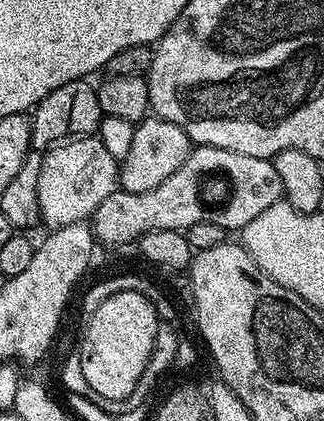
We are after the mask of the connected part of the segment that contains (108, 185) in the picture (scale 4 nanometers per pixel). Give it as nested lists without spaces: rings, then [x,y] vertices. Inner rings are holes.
[[[98,136],[69,138],[57,142],[42,157],[42,168],[38,172],[38,208],[40,222],[48,228],[57,230],[66,224],[83,222],[95,215],[98,204],[106,200],[118,188],[118,161],[106,150],[106,145]]]

